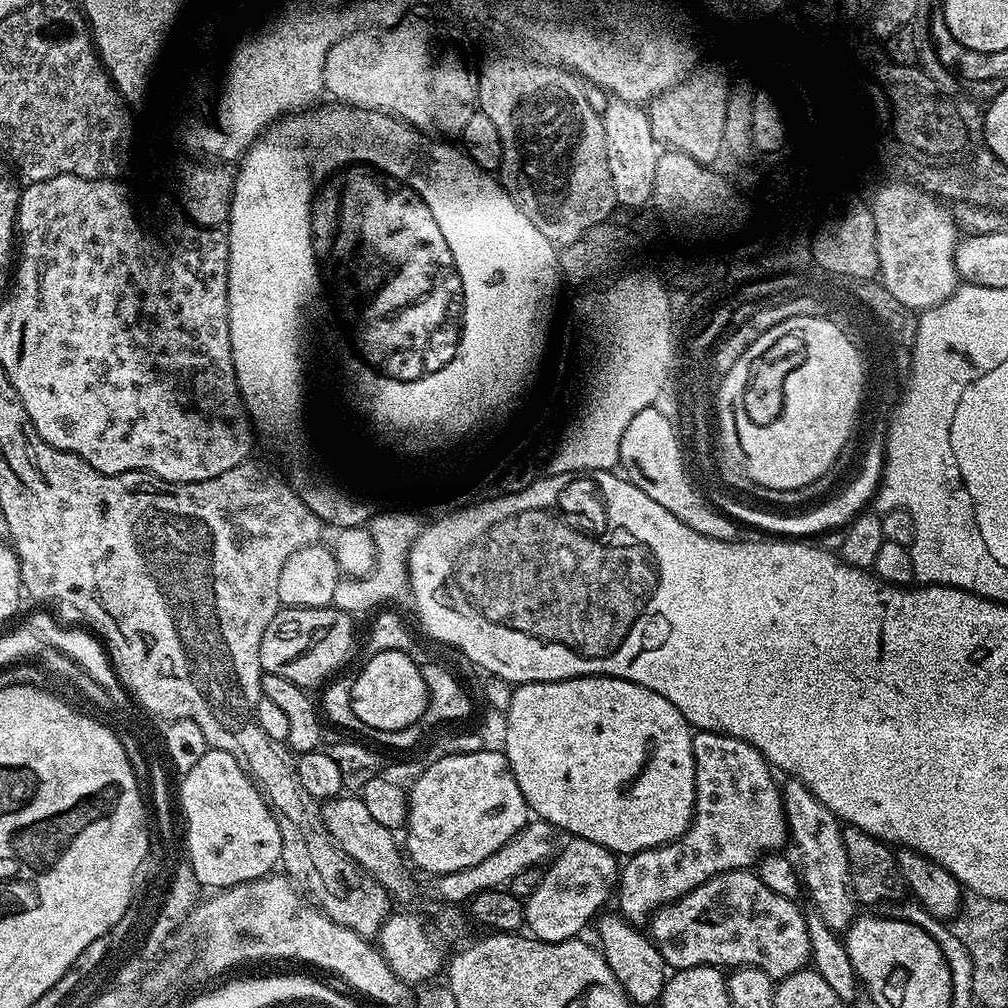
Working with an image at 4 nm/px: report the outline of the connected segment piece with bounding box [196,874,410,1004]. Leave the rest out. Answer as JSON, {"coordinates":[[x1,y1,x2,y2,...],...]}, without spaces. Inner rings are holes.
{"coordinates":[[276,875,237,884,235,888,226,888,207,897,204,910,199,910,196,920,216,920,216,928,212,928,208,948,204,948,204,956,200,956,199,969,203,974,220,976,231,968,260,964,263,960,301,960,324,972,333,972,353,988,353,993,361,992,384,1004,396,1004,410,992,409,985,390,970,379,947,372,945,371,948,365,937,321,912,294,890,287,875]]}

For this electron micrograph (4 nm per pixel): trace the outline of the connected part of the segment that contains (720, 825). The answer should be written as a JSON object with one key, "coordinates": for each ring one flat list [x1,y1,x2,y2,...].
{"coordinates":[[697,731,692,737,692,749,696,763,696,806,692,810,692,825,674,842,627,857,625,864,628,865,619,869,618,912,633,926,647,925,659,908,667,908,682,899,690,890,702,886,702,882,730,870,751,869,769,854,779,853,784,843,789,843,781,785,778,780,776,784,773,769,757,748,733,736]]}

